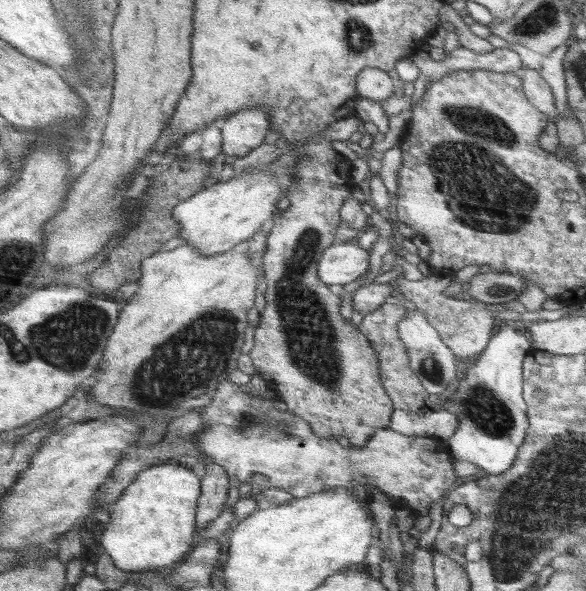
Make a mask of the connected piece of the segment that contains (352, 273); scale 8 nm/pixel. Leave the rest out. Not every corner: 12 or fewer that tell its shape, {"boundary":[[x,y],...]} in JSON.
{"boundary":[[355,240],[323,251],[316,269],[327,285],[368,271],[370,253]]}

